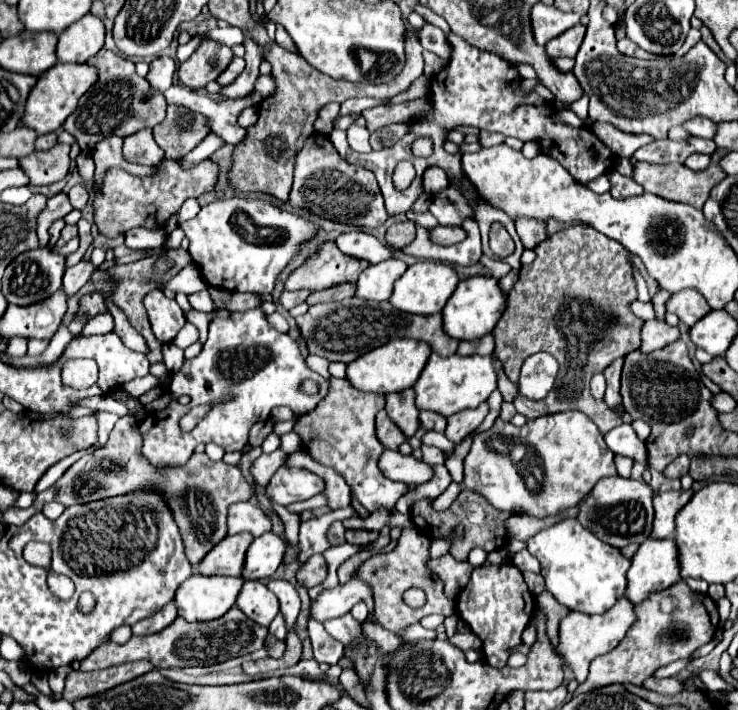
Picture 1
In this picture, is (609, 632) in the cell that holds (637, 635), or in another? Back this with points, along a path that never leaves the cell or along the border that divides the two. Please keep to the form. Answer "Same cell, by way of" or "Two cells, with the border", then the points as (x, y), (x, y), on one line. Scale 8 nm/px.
Two cells, with the border (579, 683), (586, 681), (590, 664), (598, 656), (609, 654), (624, 639), (630, 626), (636, 621), (634, 605)

